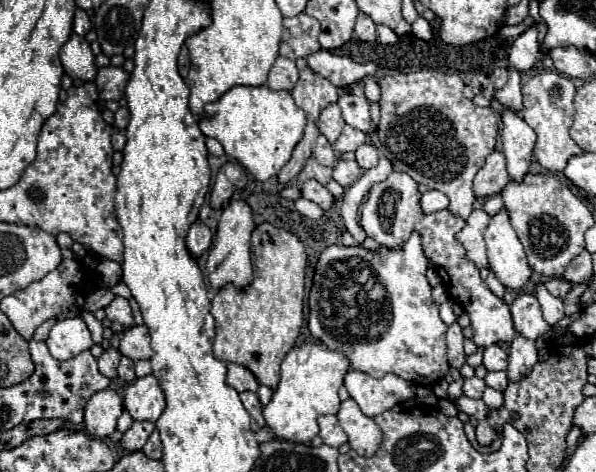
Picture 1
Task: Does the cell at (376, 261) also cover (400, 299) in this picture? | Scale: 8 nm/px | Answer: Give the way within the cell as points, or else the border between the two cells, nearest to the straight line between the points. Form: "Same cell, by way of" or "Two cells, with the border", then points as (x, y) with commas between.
Same cell, by way of (406, 296)

